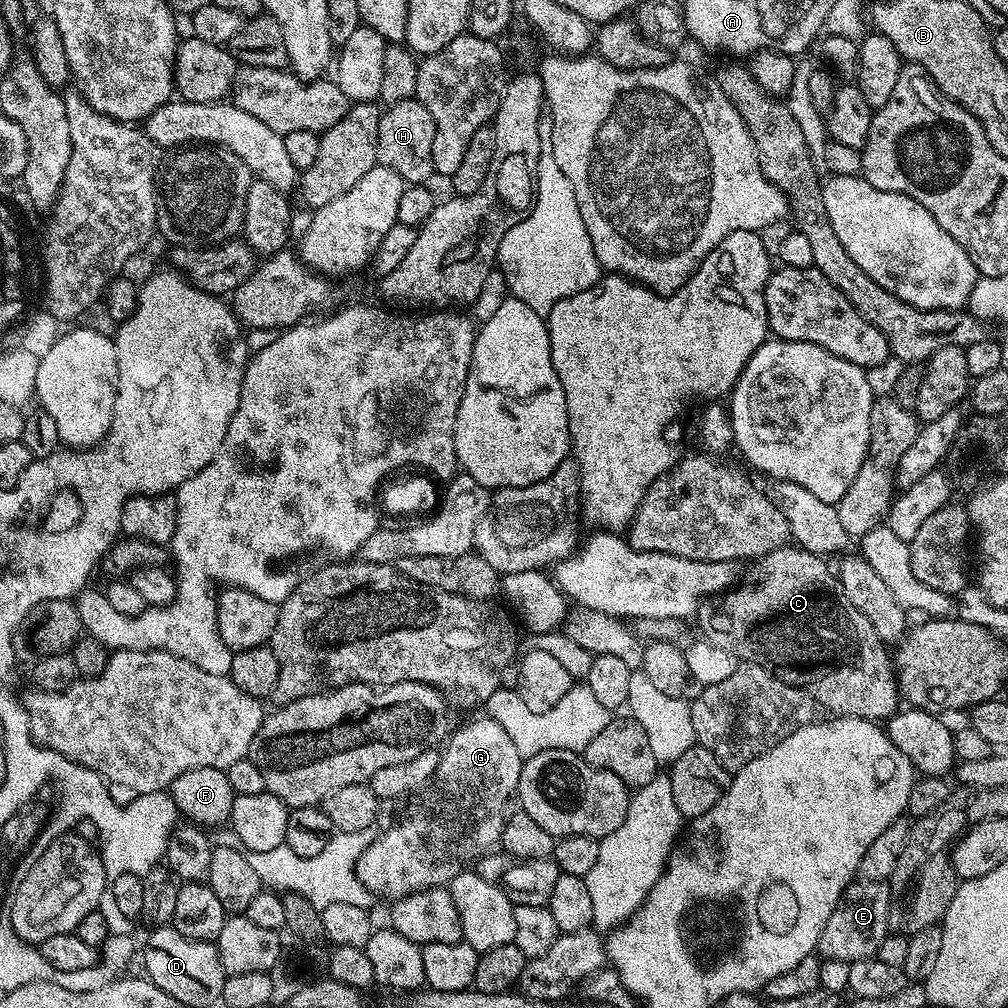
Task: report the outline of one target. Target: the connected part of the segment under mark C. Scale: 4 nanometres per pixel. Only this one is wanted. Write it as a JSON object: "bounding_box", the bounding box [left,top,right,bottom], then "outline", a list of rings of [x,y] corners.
{"bounding_box":[695,546,902,722],"outline":[[[799,546],[775,548],[774,551],[763,557],[761,564],[764,565],[761,566],[760,573],[757,574],[752,588],[736,586],[723,593],[719,599],[709,598],[705,600],[696,610],[695,623],[700,623],[700,632],[708,639],[705,641],[711,647],[726,650],[730,655],[736,657],[737,661],[757,664],[766,670],[770,670],[782,682],[786,682],[795,688],[801,688],[806,694],[810,694],[810,698],[814,698],[823,711],[824,708],[828,711],[825,713],[831,714],[833,717],[849,716],[850,718],[862,718],[863,720],[875,720],[877,722],[887,721],[888,717],[895,714],[902,704],[900,687],[896,684],[893,659],[890,657],[889,649],[888,652],[884,649],[887,648],[885,641],[880,640],[878,634],[873,633],[874,626],[870,626],[868,619],[848,601],[840,585],[837,573],[833,569],[832,572],[828,569],[828,562],[825,557],[816,556]]]}

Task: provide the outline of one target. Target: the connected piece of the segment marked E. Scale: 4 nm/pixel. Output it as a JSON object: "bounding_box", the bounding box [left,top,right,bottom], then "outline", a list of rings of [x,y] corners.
{"bounding_box":[816,880,889,964],"outline":[[[879,880],[853,882],[834,906],[830,918],[826,918],[826,926],[822,926],[822,934],[816,943],[816,952],[824,960],[853,964],[855,960],[875,956],[878,946],[887,935],[889,935],[887,883]]]}

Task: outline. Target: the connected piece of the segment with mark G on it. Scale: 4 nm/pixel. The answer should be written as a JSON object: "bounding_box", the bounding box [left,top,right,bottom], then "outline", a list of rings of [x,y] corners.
{"bounding_box":[357,718,525,902],"outline":[[[487,718],[472,720],[469,724],[462,725],[455,732],[456,729],[447,737],[446,743],[440,752],[440,761],[436,767],[436,772],[427,787],[415,797],[415,800],[417,799],[416,804],[409,806],[408,813],[397,824],[390,825],[381,836],[379,833],[357,860],[357,878],[361,880],[362,886],[369,889],[373,897],[389,896],[389,901],[395,902],[401,900],[404,896],[409,896],[411,892],[421,892],[427,888],[443,888],[451,885],[452,880],[459,872],[463,872],[469,866],[475,865],[481,856],[488,855],[489,852],[493,851],[499,845],[502,826],[508,821],[510,809],[513,807],[511,804],[514,804],[514,797],[520,790],[520,771],[524,765],[525,757],[518,754],[517,748],[514,747],[514,742],[510,738],[510,734],[506,734],[506,730],[502,730],[502,726],[498,726],[496,720],[489,720]]]}

